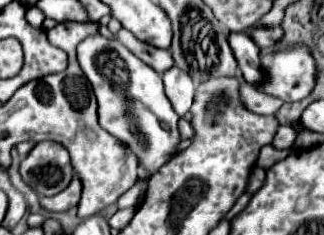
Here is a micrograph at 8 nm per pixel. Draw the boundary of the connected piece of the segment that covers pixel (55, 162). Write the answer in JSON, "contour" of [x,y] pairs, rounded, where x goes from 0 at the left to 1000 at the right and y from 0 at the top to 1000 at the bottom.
{"contour":[[[170,600],[114,609],[65,685],[59,736],[71,770],[133,838],[176,830],[225,762],[213,651]]]}

